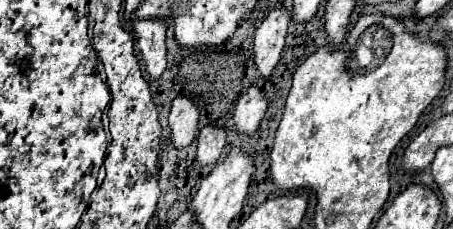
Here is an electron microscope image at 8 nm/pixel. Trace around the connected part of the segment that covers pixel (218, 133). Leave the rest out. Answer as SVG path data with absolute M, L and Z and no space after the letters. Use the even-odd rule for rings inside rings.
M217 126L201 128L197 136L197 164L213 166L225 148L225 130Z

